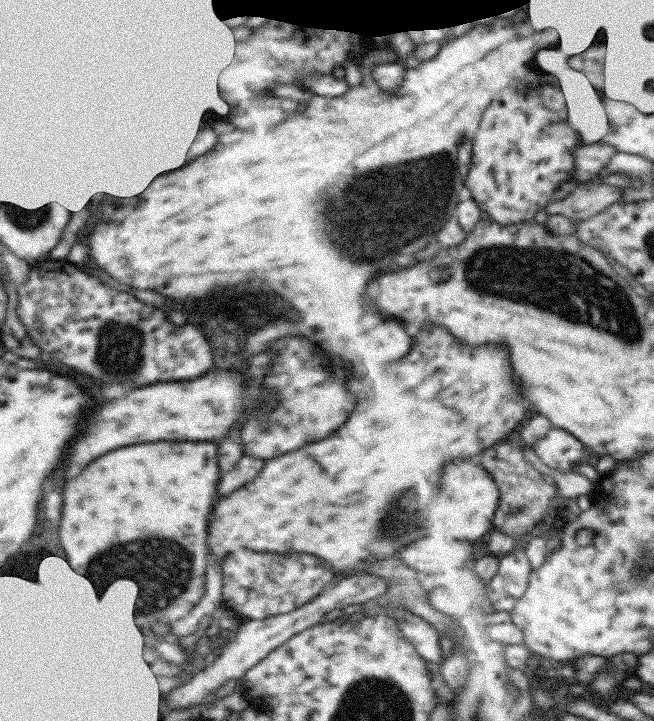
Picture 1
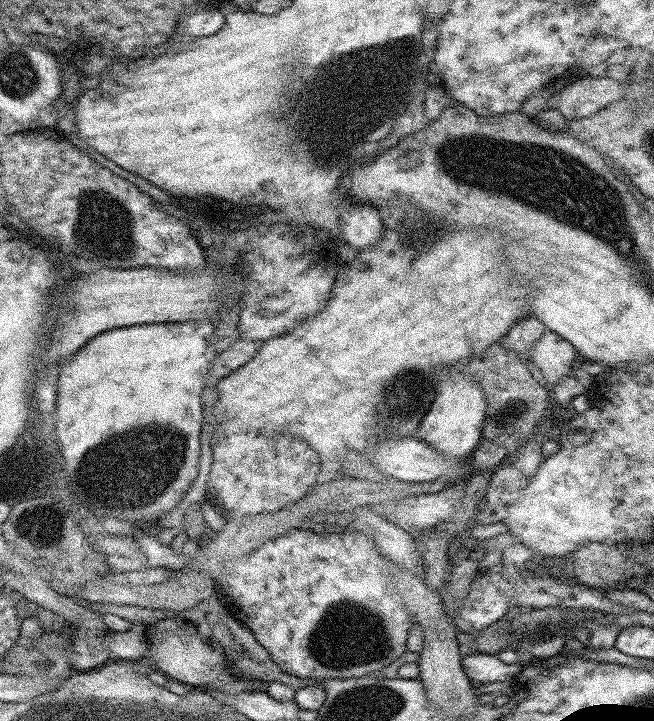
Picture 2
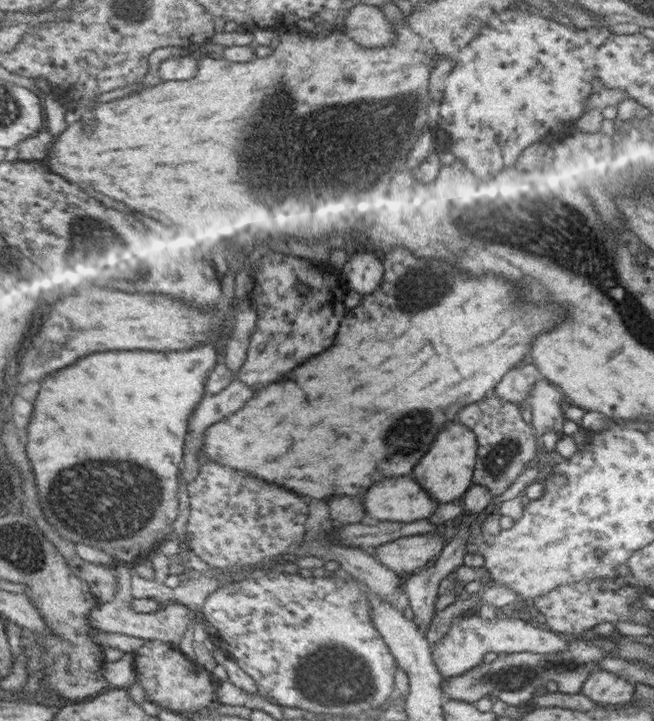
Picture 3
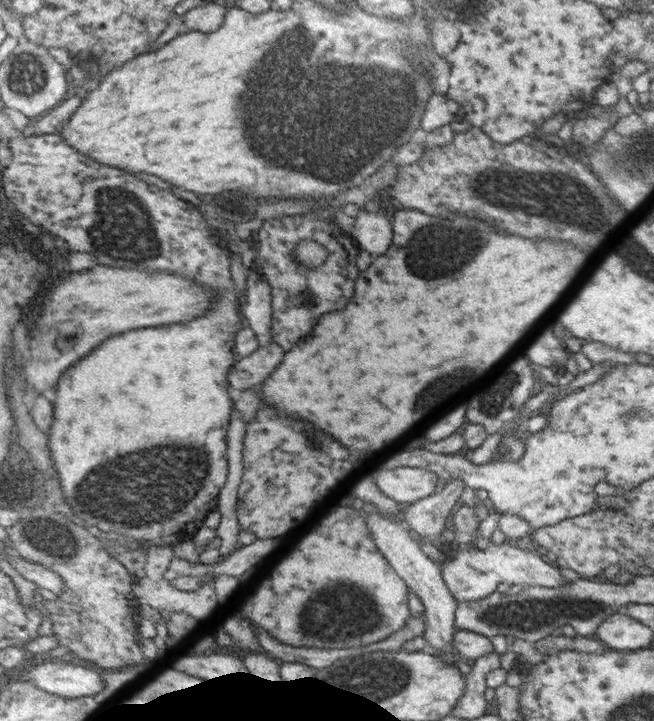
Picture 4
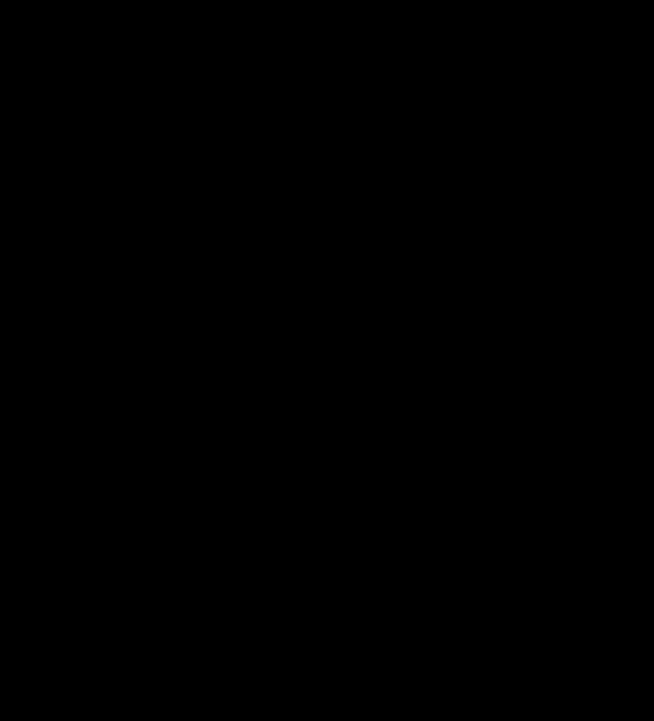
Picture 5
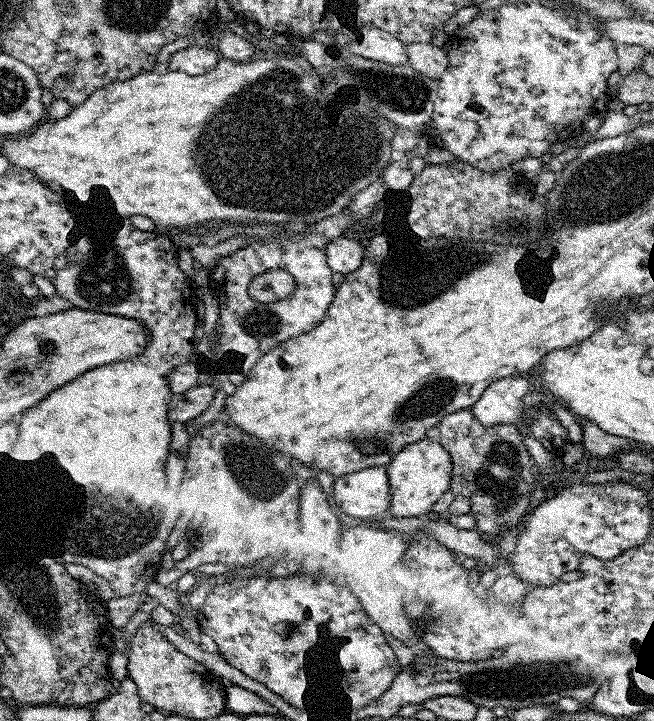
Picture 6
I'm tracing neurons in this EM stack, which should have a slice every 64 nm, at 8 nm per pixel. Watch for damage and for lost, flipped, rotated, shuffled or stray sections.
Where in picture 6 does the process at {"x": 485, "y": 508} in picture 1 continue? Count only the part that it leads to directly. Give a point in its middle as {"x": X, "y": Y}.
{"x": 419, "y": 475}

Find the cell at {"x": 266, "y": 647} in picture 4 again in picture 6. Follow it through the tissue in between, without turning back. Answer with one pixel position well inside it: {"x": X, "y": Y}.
{"x": 535, "y": 674}

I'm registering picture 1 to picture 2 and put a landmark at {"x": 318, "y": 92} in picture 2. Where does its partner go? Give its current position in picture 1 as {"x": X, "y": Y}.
{"x": 340, "y": 199}

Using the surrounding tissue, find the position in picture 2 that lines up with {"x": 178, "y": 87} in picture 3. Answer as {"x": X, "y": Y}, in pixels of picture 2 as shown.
{"x": 207, "y": 42}

